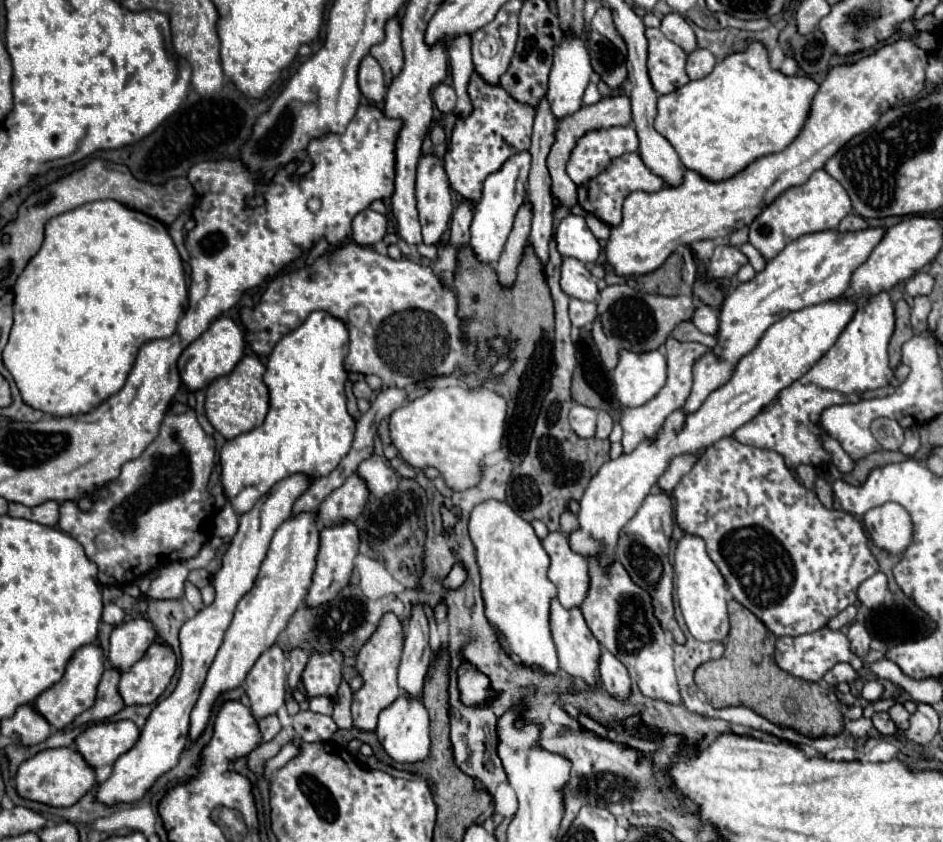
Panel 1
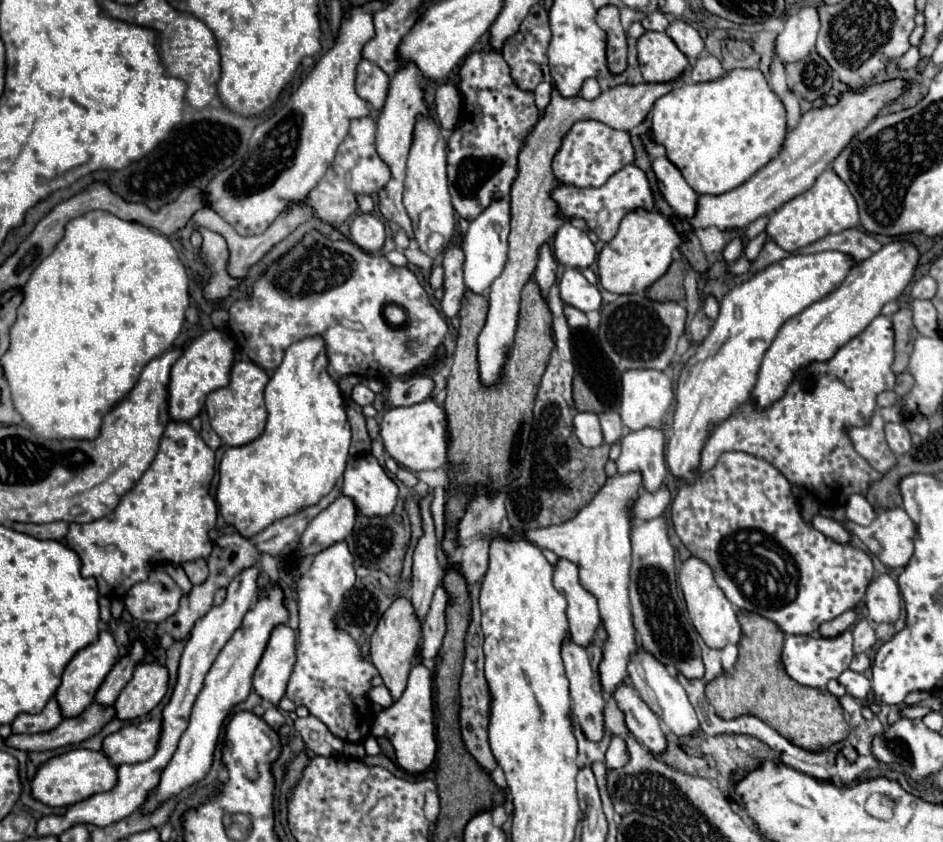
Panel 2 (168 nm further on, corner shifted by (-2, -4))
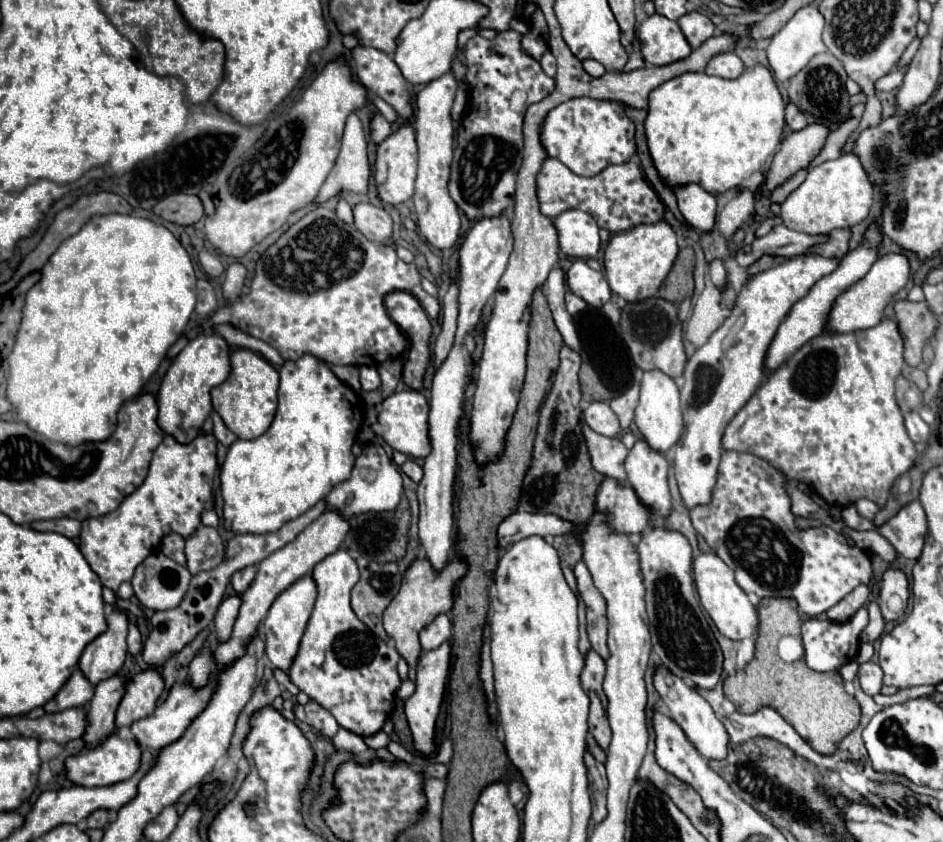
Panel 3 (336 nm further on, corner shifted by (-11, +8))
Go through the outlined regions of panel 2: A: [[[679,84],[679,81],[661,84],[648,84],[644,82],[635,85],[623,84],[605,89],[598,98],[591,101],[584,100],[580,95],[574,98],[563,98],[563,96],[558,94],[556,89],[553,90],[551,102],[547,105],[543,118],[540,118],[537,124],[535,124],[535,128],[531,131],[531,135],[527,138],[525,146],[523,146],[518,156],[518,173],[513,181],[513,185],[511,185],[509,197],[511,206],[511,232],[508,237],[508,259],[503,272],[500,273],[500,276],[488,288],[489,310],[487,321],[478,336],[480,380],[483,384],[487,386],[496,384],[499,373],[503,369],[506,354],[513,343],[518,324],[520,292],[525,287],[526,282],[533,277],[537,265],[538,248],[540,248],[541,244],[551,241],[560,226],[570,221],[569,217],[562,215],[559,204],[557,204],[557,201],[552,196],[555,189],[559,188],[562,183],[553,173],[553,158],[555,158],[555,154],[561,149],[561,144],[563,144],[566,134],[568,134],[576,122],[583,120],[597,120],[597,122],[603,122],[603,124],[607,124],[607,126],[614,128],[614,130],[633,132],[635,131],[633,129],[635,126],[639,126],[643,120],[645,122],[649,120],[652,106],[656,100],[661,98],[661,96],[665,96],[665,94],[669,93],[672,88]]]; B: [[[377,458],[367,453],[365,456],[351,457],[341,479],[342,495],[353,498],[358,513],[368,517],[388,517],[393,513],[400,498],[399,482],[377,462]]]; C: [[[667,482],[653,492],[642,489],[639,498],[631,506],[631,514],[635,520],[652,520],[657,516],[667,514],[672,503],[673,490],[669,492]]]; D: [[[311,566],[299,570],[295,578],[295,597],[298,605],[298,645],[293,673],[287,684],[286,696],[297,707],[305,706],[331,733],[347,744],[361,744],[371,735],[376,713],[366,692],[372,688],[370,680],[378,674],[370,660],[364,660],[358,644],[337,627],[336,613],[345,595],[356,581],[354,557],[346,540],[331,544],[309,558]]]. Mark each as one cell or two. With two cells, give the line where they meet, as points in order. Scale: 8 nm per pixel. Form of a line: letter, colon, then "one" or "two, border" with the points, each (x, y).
A: one
B: one
C: one
D: one

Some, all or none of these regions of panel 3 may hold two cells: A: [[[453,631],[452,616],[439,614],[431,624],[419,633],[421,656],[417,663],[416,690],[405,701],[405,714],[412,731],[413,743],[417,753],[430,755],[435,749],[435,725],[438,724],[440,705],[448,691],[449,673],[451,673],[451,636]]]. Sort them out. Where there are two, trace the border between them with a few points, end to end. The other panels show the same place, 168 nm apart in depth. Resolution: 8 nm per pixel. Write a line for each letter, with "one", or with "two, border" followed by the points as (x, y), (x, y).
A: two, border (450, 639), (448, 638), (433, 649), (422, 651)

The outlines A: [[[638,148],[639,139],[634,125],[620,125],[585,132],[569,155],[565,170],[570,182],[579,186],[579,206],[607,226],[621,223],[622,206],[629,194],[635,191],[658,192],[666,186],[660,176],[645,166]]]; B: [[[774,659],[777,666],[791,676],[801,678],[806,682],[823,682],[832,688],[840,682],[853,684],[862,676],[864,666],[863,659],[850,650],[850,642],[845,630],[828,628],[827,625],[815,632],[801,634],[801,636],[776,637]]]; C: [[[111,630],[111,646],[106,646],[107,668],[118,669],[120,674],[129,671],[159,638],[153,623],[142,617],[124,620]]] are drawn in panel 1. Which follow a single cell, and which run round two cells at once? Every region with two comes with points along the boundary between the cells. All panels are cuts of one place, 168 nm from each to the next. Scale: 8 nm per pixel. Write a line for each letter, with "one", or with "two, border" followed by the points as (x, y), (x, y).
A: two, border (637, 152), (622, 153), (605, 169), (579, 186)
B: two, border (860, 672), (847, 662), (835, 663), (821, 678), (822, 681)
C: one

